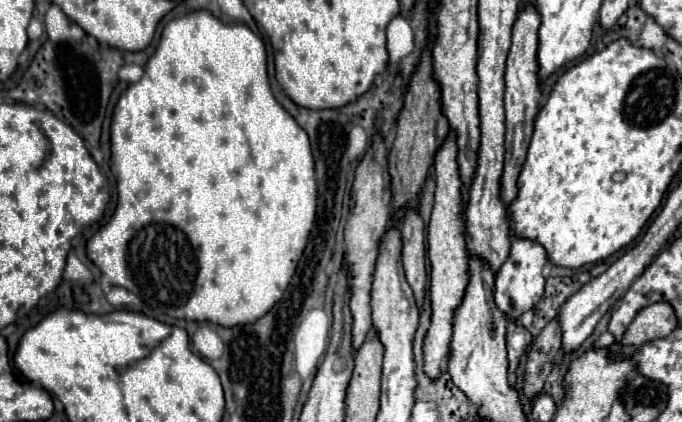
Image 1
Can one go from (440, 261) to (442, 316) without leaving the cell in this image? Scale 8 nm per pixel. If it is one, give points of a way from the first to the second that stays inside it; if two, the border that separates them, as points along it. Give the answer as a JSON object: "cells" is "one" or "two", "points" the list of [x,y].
{"cells":"one","points":[[438,289]]}

